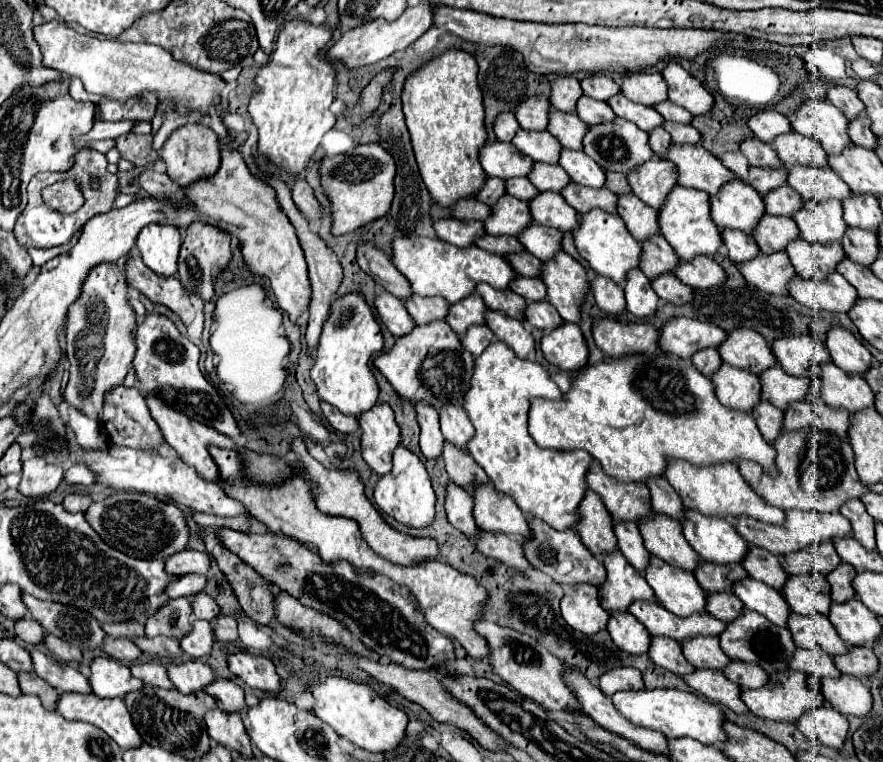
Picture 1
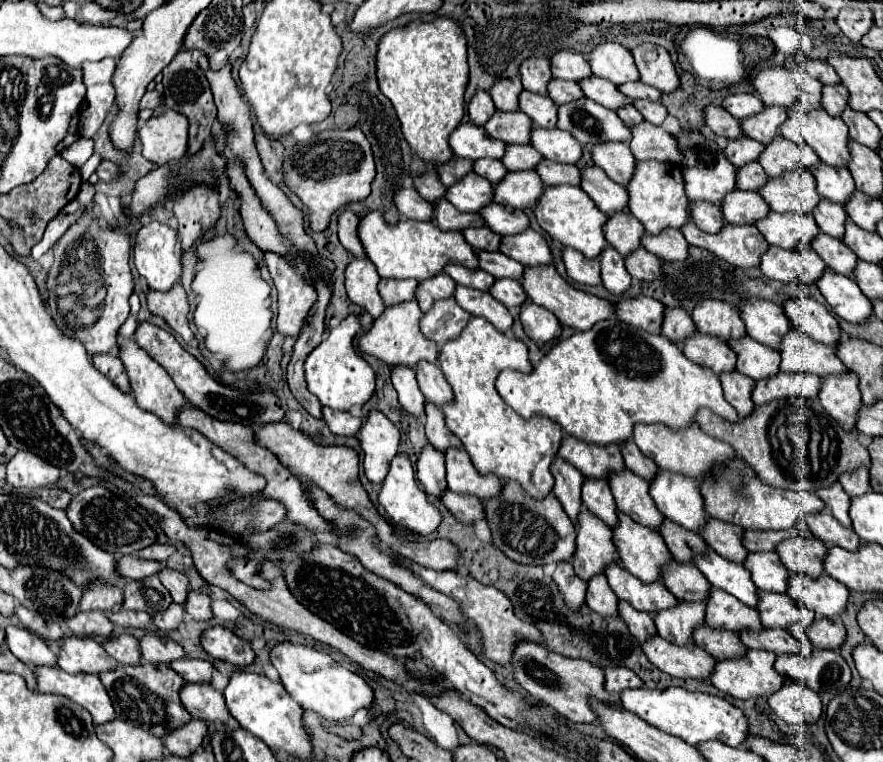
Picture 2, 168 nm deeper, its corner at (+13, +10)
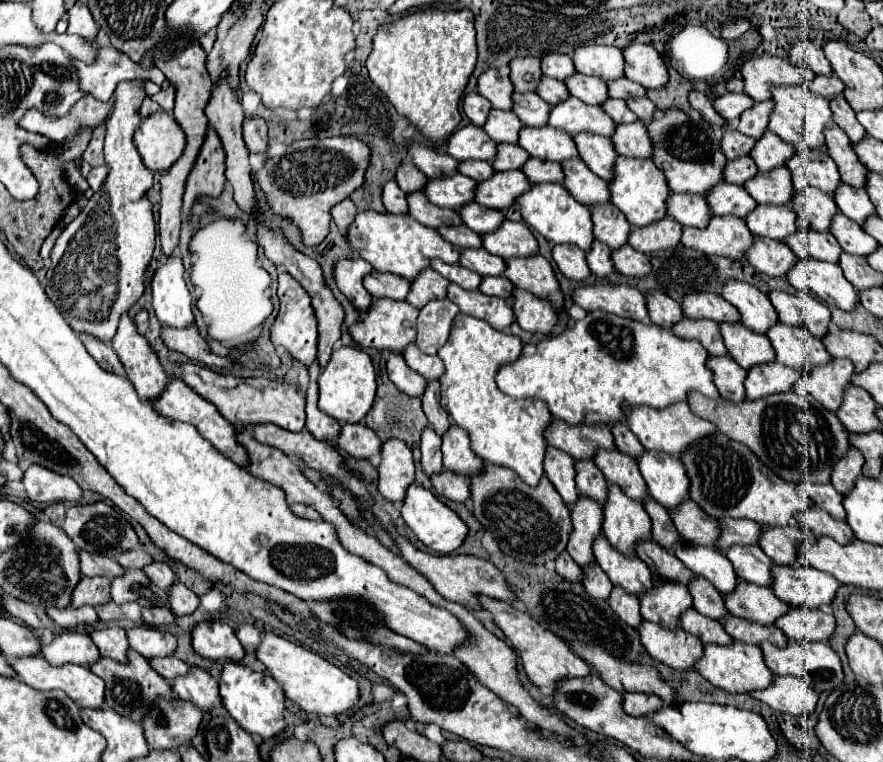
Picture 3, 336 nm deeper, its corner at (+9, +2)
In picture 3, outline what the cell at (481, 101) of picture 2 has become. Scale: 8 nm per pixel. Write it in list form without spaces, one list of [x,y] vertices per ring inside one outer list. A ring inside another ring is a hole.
[[[470,93],[470,95],[466,95],[466,99],[464,99],[464,113],[466,113],[468,119],[472,121],[472,125],[484,127],[490,109],[492,109],[490,101],[486,101],[486,97],[482,97],[480,93]]]

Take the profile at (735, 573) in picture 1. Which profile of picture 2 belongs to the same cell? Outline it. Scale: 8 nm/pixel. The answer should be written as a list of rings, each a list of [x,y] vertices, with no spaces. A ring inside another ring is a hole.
[[[664,519],[662,521],[660,535],[662,535],[668,551],[672,553],[672,557],[676,561],[692,563],[692,557],[694,555],[708,551],[706,543],[702,541],[702,537],[698,533],[688,531],[688,529],[682,529],[678,523],[674,523],[670,519]]]

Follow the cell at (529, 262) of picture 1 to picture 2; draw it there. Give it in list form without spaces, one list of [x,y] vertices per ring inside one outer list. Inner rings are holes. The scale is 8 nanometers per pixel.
[[[468,227],[462,229],[464,239],[474,247],[474,249],[484,249],[484,251],[496,251],[500,245],[500,235],[490,231],[488,227]]]

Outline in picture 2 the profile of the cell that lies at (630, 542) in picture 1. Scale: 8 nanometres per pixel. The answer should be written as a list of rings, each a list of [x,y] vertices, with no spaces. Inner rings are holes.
[[[586,477],[584,485],[582,485],[582,503],[594,513],[598,515],[608,527],[612,527],[614,523],[618,523],[618,515],[616,515],[616,503],[610,491],[608,481],[604,479],[592,479]]]

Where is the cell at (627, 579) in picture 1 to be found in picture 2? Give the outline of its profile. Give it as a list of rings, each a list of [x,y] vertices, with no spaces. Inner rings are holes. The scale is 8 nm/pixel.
[[[586,507],[580,511],[576,525],[578,535],[572,565],[584,581],[590,581],[590,577],[604,571],[606,563],[618,561],[618,553],[614,553],[612,529]]]

